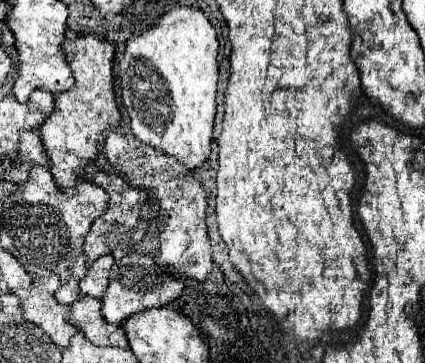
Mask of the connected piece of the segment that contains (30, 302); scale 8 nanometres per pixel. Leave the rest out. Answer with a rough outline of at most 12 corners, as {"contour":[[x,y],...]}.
{"contour":[[59,277],[33,279],[17,295],[23,317],[41,327],[57,347],[77,329],[67,307],[53,297]]}

